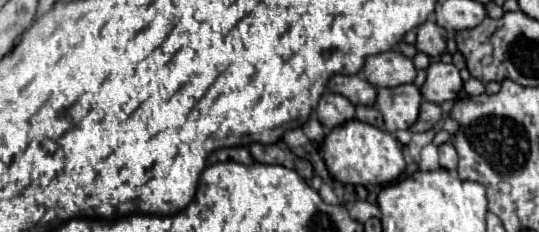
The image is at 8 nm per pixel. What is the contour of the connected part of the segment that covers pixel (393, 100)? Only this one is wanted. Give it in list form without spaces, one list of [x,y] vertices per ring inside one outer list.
[[[415,85],[377,89],[375,107],[383,115],[385,129],[389,133],[393,133],[397,129],[409,129],[417,121],[421,99],[423,97]]]

